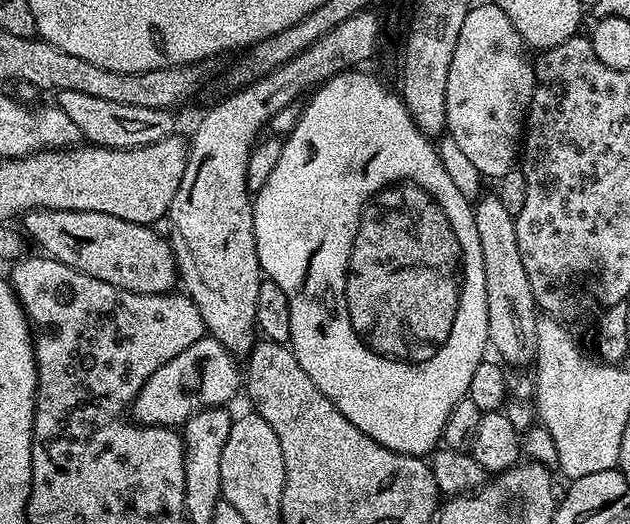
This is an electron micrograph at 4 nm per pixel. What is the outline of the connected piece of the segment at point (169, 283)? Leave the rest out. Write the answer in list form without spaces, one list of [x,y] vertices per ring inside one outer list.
[[[31,209],[29,213],[23,214],[22,221],[24,221],[22,229],[27,240],[31,244],[33,241],[43,256],[52,257],[66,267],[74,267],[74,271],[85,273],[94,279],[102,279],[102,283],[110,283],[114,287],[146,295],[170,293],[177,288],[178,274],[172,242],[165,234],[163,237],[159,233],[159,228],[130,223],[126,219],[118,219],[118,215],[106,215],[102,211]]]

